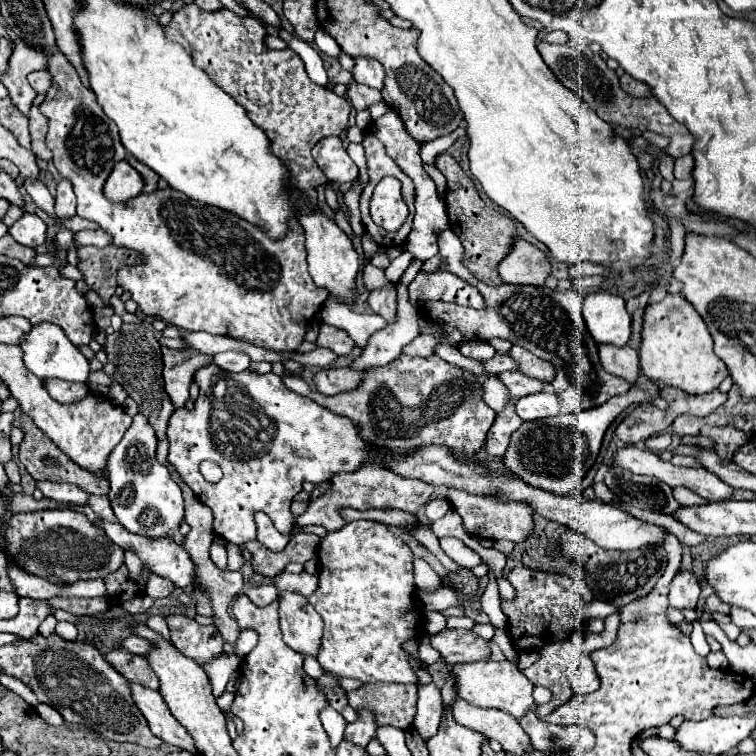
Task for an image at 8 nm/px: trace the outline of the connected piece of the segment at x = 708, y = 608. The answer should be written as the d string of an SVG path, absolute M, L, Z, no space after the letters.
M710 596L706 600L704 612L722 612L722 614L730 614L730 606L722 604L722 600L718 600L718 596Z

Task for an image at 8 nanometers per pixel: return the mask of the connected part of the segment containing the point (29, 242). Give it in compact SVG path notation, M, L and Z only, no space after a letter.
M24 214L10 228L8 234L22 246L40 246L46 240L46 224L36 214Z

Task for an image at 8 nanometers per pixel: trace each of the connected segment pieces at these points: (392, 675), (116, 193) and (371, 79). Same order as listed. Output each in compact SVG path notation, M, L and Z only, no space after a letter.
M372 520L348 522L340 530L330 532L320 542L318 560L322 570L318 570L318 588L306 600L324 618L324 636L322 636L322 648L318 654L318 662L324 670L334 672L342 678L356 678L364 684L368 682L398 682L398 684L414 682L416 684L418 682L412 662L420 662L420 660L414 660L402 648L404 642L408 642L424 622L424 612L420 610L414 598L416 584L412 574L412 558L414 558L412 550L400 538L390 534L384 524L372 522Z
M118 162L104 184L104 196L110 202L126 202L142 192L144 180L142 176L126 162Z
M356 56L354 58L354 68L352 68L352 76L356 82L366 84L370 88L382 90L384 86L384 68L378 60L368 58L368 56Z

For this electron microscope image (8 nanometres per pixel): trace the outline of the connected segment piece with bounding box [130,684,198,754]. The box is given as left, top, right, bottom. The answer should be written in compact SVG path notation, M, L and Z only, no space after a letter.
M130 684L130 688L132 688L136 706L142 710L142 714L148 720L150 730L156 736L160 736L164 742L168 742L180 750L198 754L198 750L194 748L194 738L186 732L186 728L182 728L182 724L178 724L178 720L174 720L174 716L166 708L166 702L162 700L160 692L144 688L140 684Z

